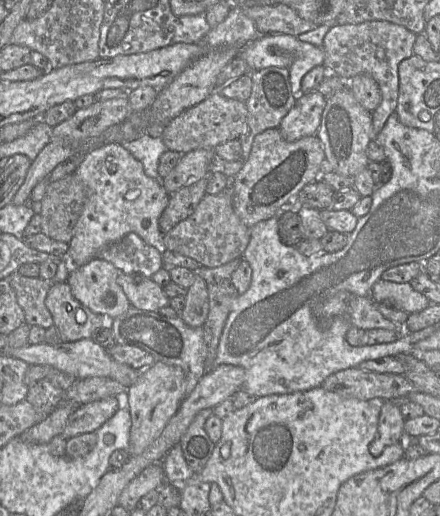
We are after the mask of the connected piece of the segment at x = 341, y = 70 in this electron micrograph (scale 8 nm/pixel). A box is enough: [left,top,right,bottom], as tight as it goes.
[322,20,417,139]

